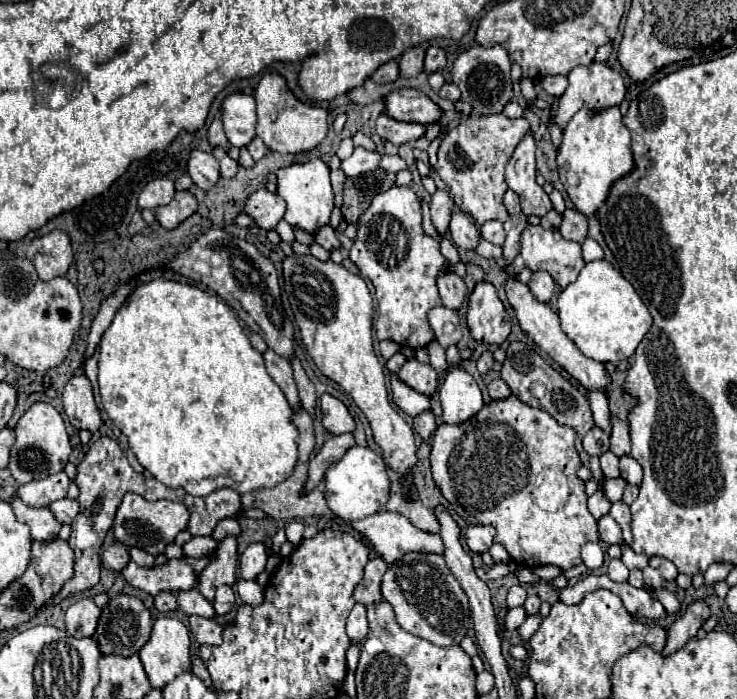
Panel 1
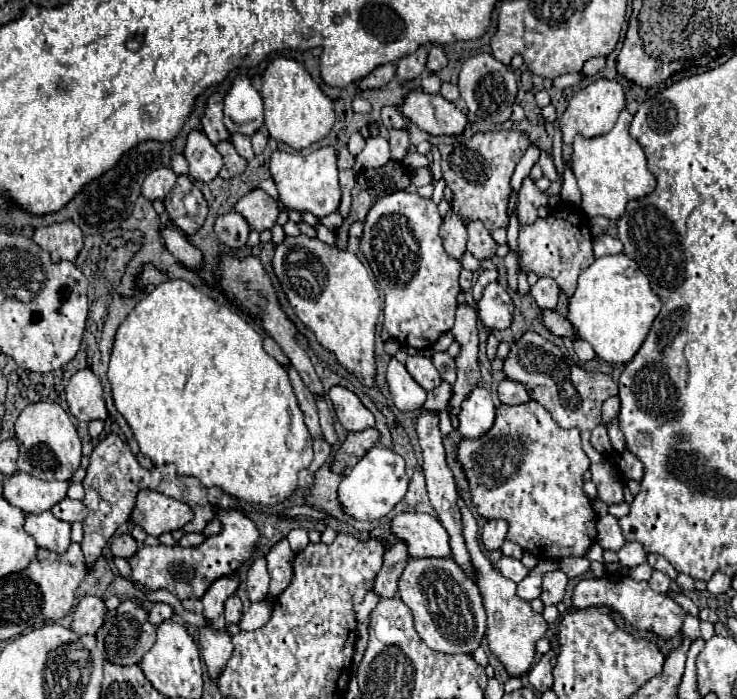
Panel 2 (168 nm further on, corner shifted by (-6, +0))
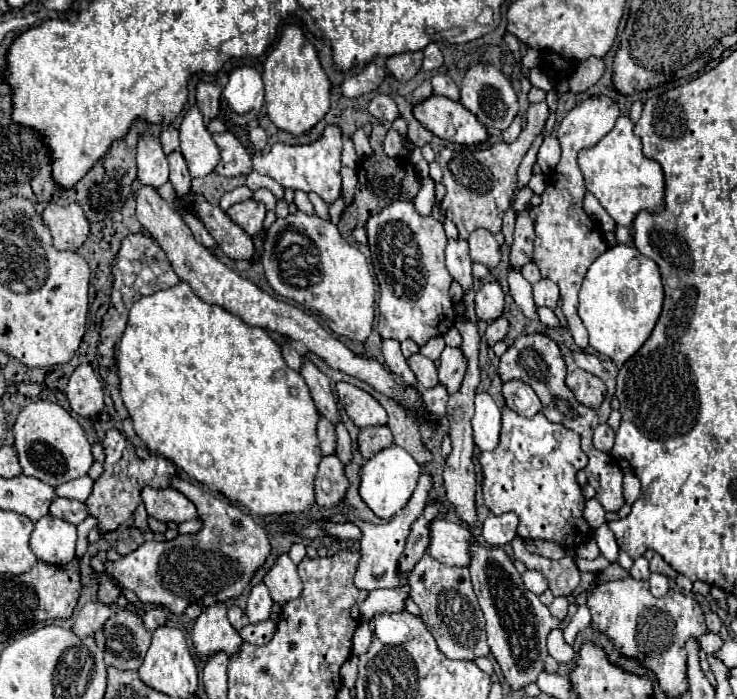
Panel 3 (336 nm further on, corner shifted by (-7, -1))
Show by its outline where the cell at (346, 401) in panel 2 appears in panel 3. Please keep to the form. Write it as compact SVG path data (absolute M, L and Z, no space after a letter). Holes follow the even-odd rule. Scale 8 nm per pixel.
M338 382L336 394L338 394L338 400L344 406L348 418L358 428L386 424L386 410L368 392L360 390L352 384L346 384L346 382Z

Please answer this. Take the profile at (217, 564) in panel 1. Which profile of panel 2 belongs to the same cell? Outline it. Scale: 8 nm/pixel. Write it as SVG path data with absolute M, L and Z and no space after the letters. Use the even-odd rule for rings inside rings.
M221 577L217 579L209 591L203 595L201 603L203 603L203 617L207 621L209 627L225 631L227 629L227 621L223 617L223 603L227 601L227 597L231 597L235 593L239 585L239 577Z

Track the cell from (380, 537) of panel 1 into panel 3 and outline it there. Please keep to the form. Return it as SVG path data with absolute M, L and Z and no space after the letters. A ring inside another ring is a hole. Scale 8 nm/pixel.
M434 518L430 522L430 546L428 554L446 566L468 566L468 538L470 530L462 524L446 518Z

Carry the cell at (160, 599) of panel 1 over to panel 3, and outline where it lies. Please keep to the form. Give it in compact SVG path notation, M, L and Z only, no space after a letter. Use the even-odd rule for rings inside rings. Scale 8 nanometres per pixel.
M156 606L144 614L144 626L148 630L156 630L166 624L166 610L162 606Z

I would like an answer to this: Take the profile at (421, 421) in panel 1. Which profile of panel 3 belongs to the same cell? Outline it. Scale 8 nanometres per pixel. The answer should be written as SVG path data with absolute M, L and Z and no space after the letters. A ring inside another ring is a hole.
M446 346L442 356L440 356L440 368L438 368L438 378L442 386L448 390L448 394L454 394L458 386L462 384L466 372L466 360L458 348Z

